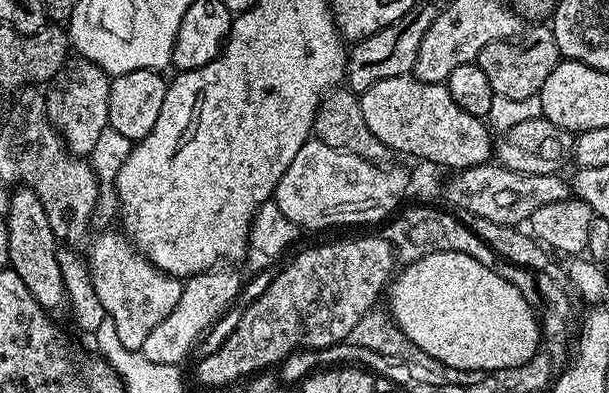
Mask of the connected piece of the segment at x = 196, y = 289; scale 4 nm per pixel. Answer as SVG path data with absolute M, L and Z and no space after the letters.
M232 268L207 270L204 274L192 275L184 282L182 297L178 299L178 304L174 304L174 312L170 312L170 316L166 316L166 320L162 320L162 324L158 324L158 328L154 328L146 340L142 340L140 353L146 356L146 360L154 360L154 364L180 366L183 358L193 353L202 335L223 318L239 299L242 279L228 269Z

